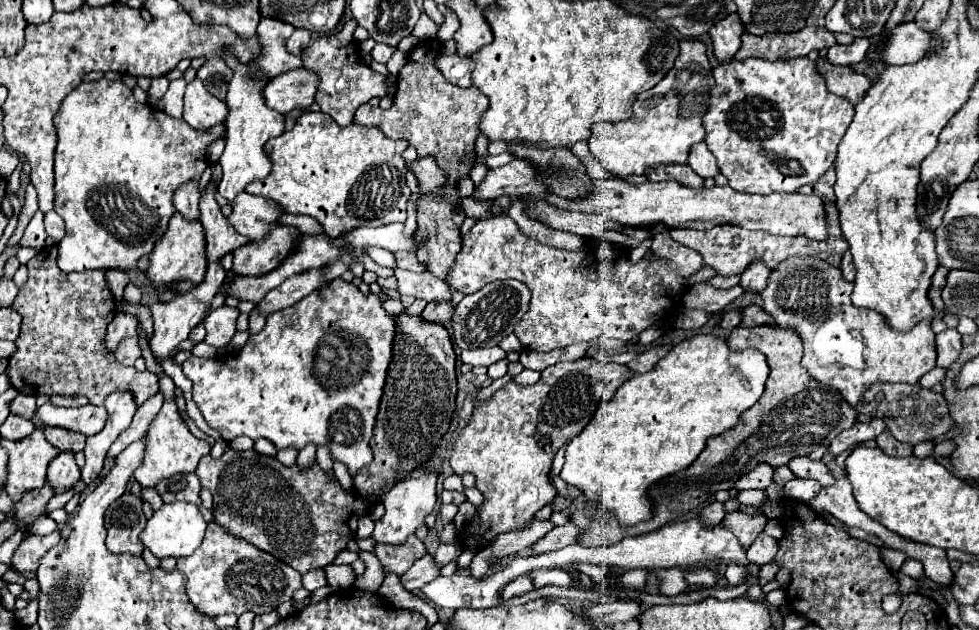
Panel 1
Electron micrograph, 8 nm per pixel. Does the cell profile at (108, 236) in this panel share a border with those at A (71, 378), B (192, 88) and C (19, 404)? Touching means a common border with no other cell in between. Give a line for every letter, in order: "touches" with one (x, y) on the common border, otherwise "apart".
A: touches (72, 272)
B: touches (199, 129)
C: apart

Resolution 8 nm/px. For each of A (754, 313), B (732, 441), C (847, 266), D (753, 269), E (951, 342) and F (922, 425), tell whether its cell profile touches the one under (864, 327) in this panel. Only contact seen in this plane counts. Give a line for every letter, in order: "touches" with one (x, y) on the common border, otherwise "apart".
A: touches (770, 315)
B: touches (808, 370)
C: touches (844, 277)
D: touches (766, 281)
E: touches (935, 350)
F: touches (882, 381)

